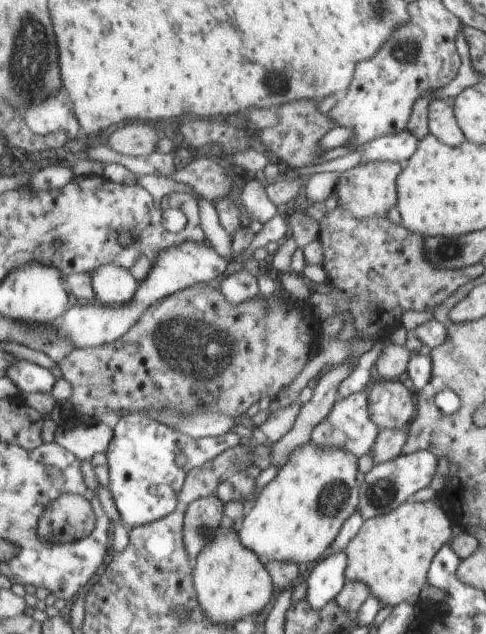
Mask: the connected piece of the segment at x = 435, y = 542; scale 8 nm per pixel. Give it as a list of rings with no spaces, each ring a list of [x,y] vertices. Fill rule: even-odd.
[[[434,500],[424,502],[403,503],[394,511],[363,522],[358,533],[349,541],[344,549],[348,554],[347,581],[363,581],[370,586],[373,595],[383,601],[383,605],[392,605],[408,602],[414,605],[419,599],[420,589],[426,585],[427,571],[434,560],[436,551],[439,551],[452,538],[450,521],[442,513],[442,509]]]

